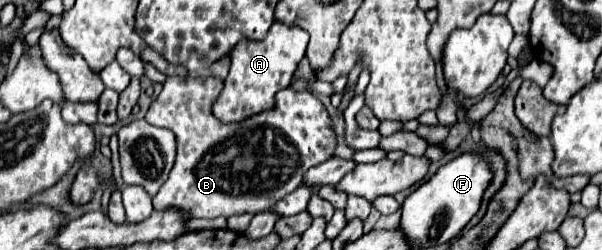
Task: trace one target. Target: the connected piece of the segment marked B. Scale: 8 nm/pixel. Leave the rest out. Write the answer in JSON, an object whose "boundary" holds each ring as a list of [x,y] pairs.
{"boundary":[[[168,77],[160,97],[152,101],[146,121],[154,127],[170,129],[176,137],[176,163],[168,181],[162,185],[162,191],[158,191],[158,195],[152,199],[156,211],[178,209],[186,219],[214,219],[268,211],[274,203],[278,203],[278,199],[286,197],[298,187],[298,183],[302,183],[302,175],[310,167],[324,163],[334,153],[336,137],[330,127],[330,117],[320,99],[310,91],[294,91],[290,87],[282,89],[276,95],[274,111],[264,111],[262,115],[254,115],[242,123],[220,123],[214,119],[214,115],[210,115],[210,103],[214,103],[222,87],[222,79],[216,77]]]}

